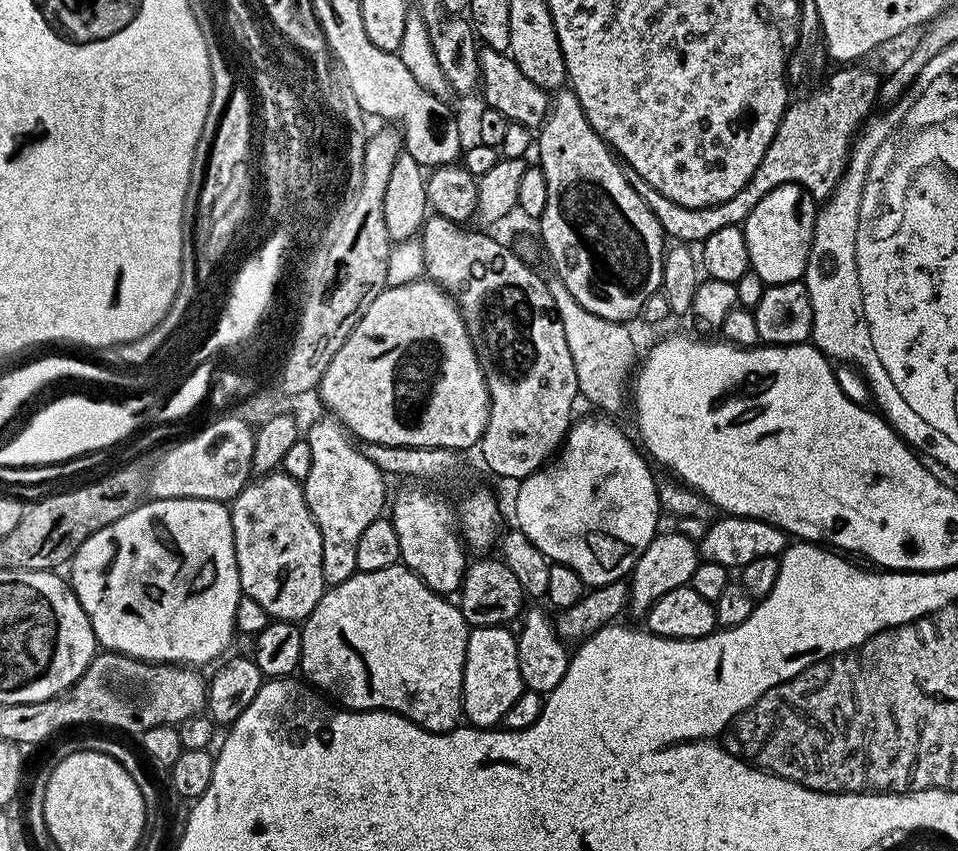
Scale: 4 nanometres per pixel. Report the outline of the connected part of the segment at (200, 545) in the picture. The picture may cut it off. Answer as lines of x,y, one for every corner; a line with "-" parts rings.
149,499
137,504
130,514
110,522
102,530
90,534
70,561
72,576
70,587
76,593
82,610
88,615
90,626
96,635
96,643
109,652
120,652
123,656
133,656
139,660
150,660
154,664
178,664
181,666
201,666
208,664
215,656
225,655
224,647
231,645
236,632
236,611
240,605
240,575
236,565
236,547
232,533
232,513
227,503
219,500
157,500

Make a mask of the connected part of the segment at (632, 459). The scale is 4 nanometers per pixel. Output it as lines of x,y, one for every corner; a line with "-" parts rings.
577,419
568,429
555,459
519,481
517,487
520,488
516,492
519,531
524,532
530,543
538,546
551,563
570,566
588,586
625,579
635,568
646,546
658,534
662,515
658,480
648,469
645,453
634,440
633,444
618,425
608,420

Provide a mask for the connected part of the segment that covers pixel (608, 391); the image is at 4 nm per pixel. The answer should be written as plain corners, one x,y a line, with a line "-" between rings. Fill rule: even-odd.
549,283
548,289
556,303
556,312
560,315
562,330
566,334
566,346
570,346
570,358
574,358
574,374
578,374
579,395
583,399
585,396
590,403
597,404
600,408
622,407
626,385
637,359
636,344
632,341
631,330
628,329
631,327
619,320
607,320
598,314
590,314
590,310
582,307
562,283

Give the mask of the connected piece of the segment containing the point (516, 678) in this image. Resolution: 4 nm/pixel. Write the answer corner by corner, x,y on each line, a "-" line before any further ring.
507,627
498,628
472,628
466,642
466,662
462,674
462,716
473,728
495,729
503,721
506,710
518,702
520,695
526,691
522,682
522,674
518,670
518,650
516,649
516,636
508,633

